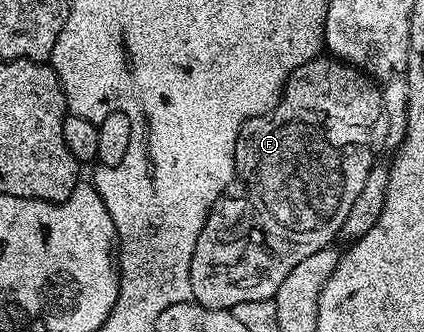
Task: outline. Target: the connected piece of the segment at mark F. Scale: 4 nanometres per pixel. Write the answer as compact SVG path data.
M316 58L305 62L305 66L297 66L293 74L283 87L283 95L278 104L265 116L255 116L245 121L239 131L239 137L235 143L235 171L242 176L259 176L259 184L251 184L247 188L247 200L251 203L251 213L248 214L246 224L243 220L227 220L223 224L224 236L215 236L214 219L207 219L203 223L201 234L197 238L197 246L193 250L191 259L191 300L206 308L226 308L233 310L241 302L261 302L262 300L274 300L277 290L281 290L281 282L289 278L289 274L300 262L305 262L309 254L317 254L321 249L328 247L339 235L339 228L349 217L349 210L357 199L357 194L365 183L366 175L374 163L375 157L375 127L379 124L379 118L384 115L382 106L381 88L376 81L372 80L358 68L352 68L344 64L342 60L334 58Z

